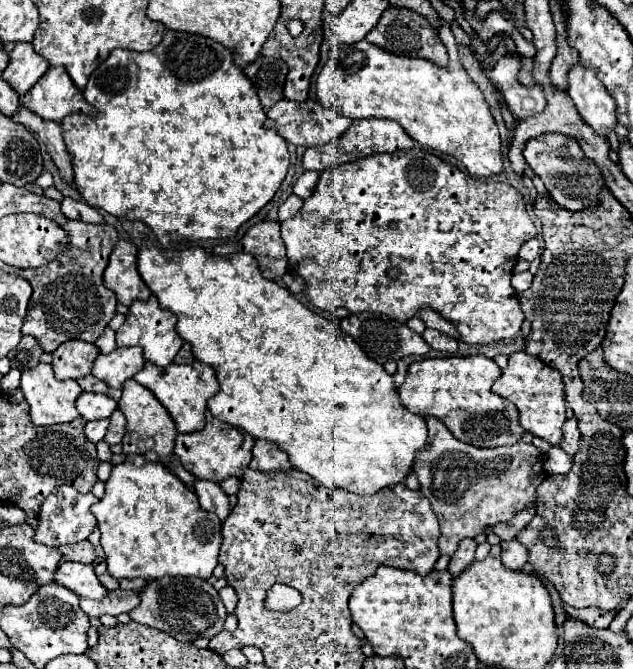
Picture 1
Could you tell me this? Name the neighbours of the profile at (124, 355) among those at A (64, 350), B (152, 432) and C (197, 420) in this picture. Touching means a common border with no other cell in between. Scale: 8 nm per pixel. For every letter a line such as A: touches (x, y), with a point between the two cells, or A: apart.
A: touches (93, 363)
B: touches (125, 382)
C: touches (139, 370)

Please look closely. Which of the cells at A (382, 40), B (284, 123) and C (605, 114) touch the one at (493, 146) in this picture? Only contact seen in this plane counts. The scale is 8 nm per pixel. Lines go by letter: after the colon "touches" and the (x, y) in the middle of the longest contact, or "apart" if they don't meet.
A: touches (405, 56)
B: touches (334, 110)
C: apart

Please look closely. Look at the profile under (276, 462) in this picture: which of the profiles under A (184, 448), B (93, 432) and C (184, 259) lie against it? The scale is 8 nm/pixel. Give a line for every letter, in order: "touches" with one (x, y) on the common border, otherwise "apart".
A: touches (251, 453)
B: apart
C: touches (278, 448)

